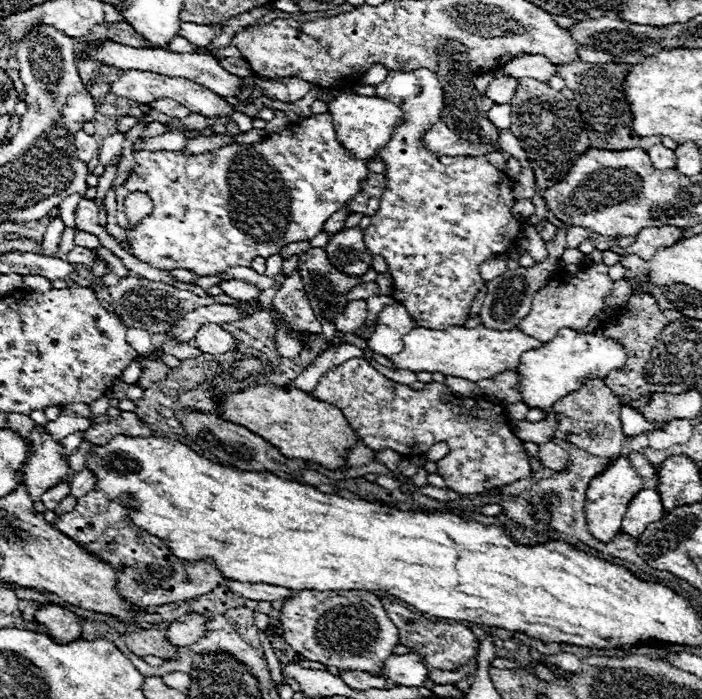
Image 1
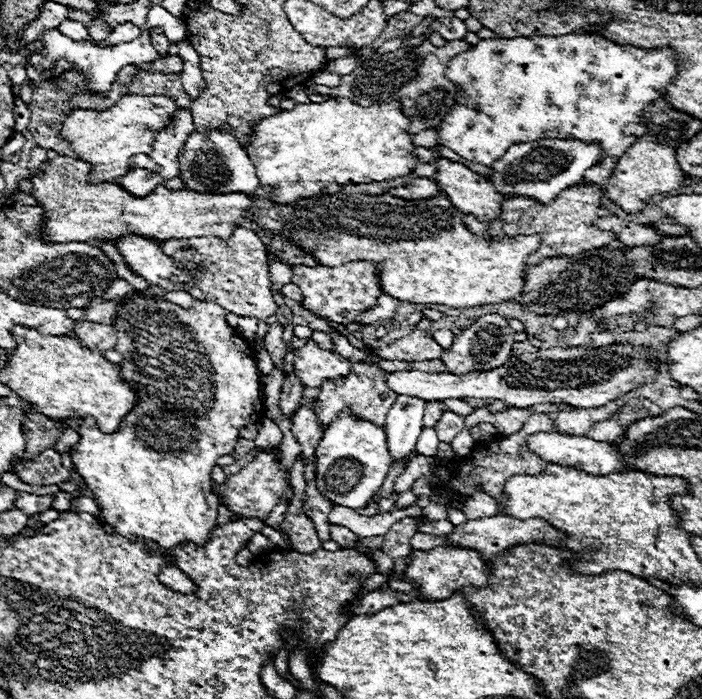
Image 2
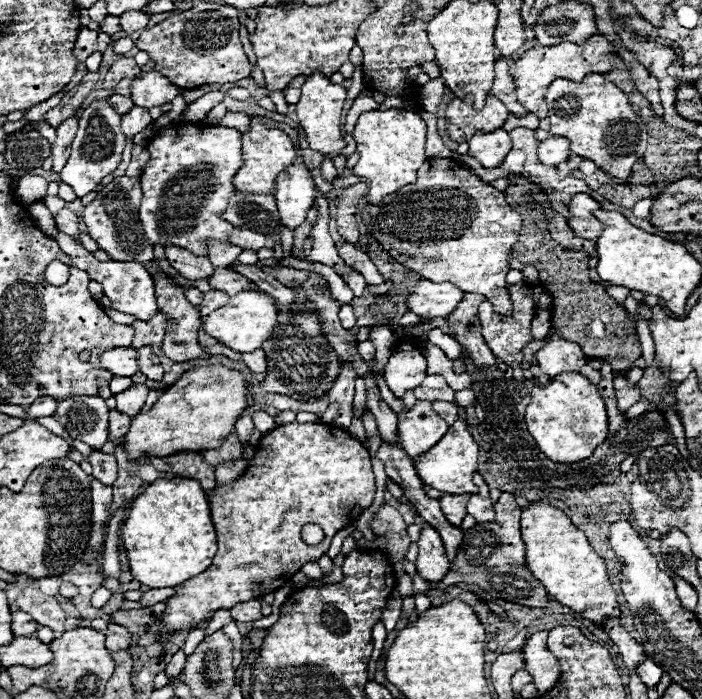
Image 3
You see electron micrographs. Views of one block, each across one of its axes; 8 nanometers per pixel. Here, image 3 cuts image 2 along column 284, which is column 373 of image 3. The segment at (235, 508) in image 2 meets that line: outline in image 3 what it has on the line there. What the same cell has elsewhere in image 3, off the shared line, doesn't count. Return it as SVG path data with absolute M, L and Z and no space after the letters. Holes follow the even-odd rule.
M290 422L264 434L246 472L230 484L216 484L212 494L208 492L210 516L218 534L214 564L204 574L198 574L198 578L184 582L168 598L166 610L162 612L162 634L158 634L158 638L172 638L178 630L196 630L204 620L210 620L216 610L230 610L240 602L262 598L264 594L282 588L306 562L316 562L328 552L332 536L358 520L372 504L374 492L376 484L368 450L362 442L352 440L346 430L336 428L334 432L330 424ZM304 524L318 524L326 538L316 546L306 546L300 538Z

